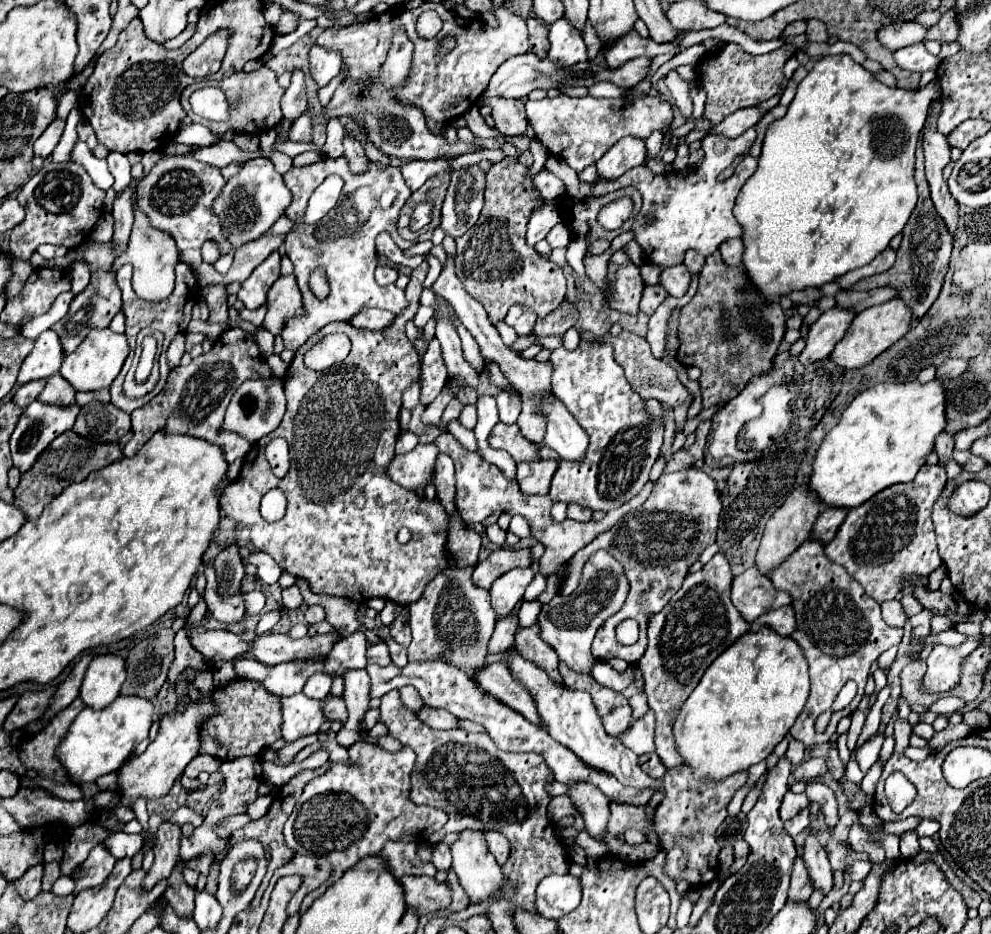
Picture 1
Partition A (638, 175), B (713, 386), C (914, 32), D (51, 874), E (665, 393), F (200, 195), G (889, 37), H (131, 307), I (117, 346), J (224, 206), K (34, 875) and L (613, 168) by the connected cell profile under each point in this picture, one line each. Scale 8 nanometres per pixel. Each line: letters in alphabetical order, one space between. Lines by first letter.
A
B
C G
D
E
F
H
I
J
K
L

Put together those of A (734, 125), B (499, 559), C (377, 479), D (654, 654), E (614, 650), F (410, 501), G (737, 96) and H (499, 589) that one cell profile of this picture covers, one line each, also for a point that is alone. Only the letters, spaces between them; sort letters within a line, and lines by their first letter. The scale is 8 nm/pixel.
A
B
C F
D
E
G
H

